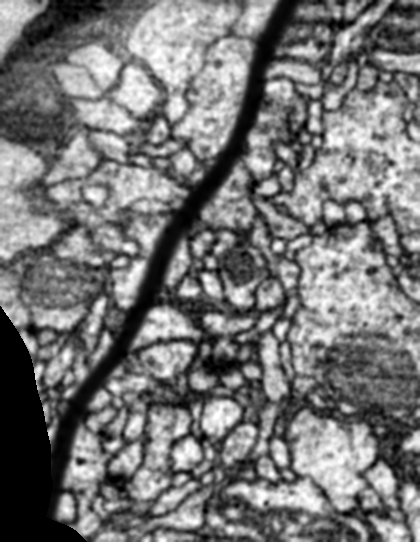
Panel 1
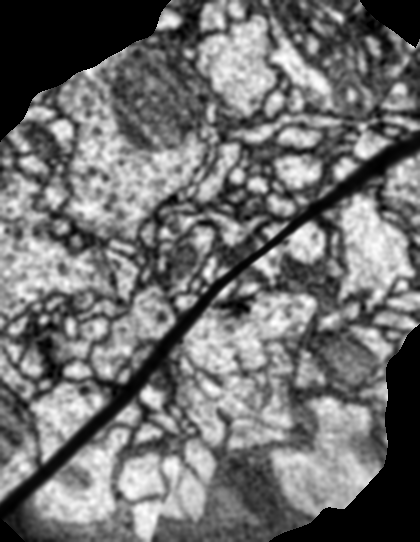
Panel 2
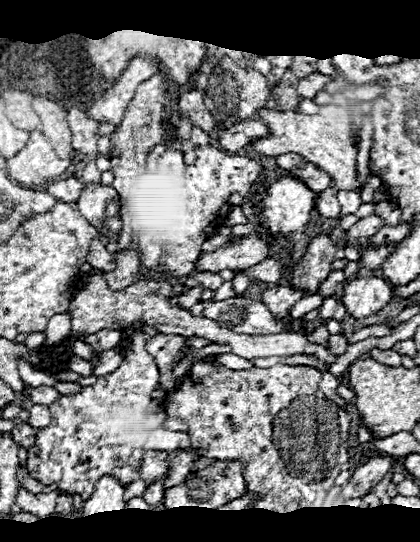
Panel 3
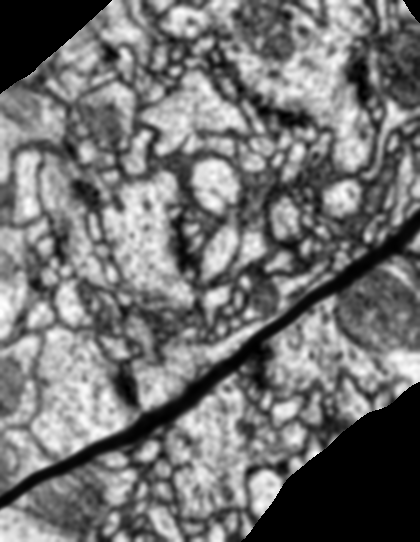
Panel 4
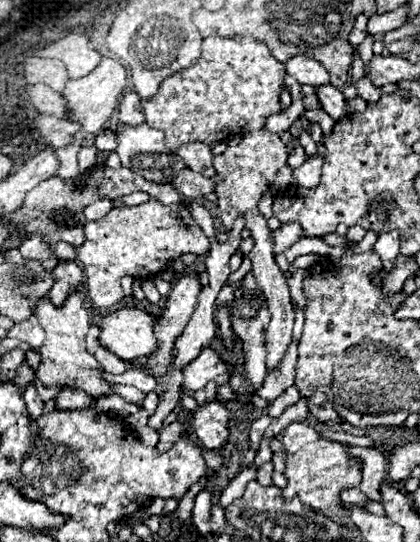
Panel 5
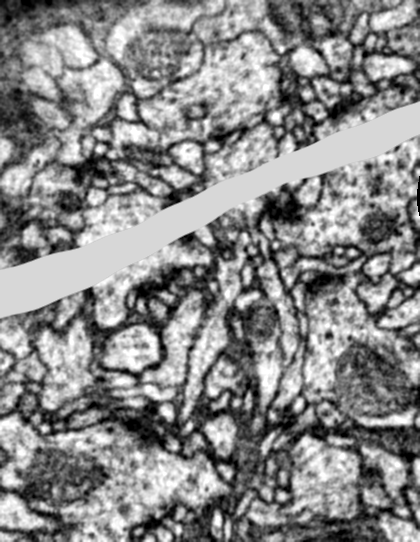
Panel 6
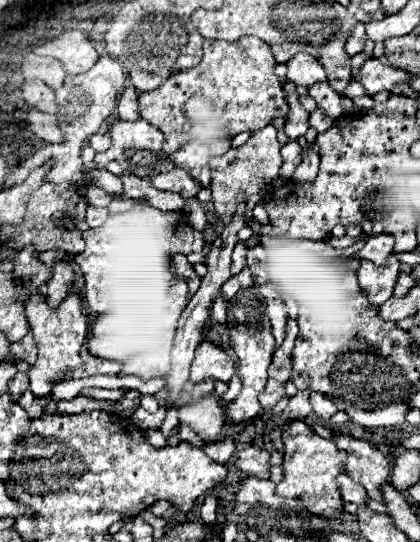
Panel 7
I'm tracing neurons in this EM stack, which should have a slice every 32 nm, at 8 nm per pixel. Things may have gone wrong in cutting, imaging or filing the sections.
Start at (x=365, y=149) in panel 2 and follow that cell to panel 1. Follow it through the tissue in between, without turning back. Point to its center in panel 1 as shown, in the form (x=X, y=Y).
(x=188, y=453)

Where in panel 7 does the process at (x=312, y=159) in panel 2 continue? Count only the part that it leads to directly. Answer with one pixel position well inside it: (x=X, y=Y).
(x=206, y=417)

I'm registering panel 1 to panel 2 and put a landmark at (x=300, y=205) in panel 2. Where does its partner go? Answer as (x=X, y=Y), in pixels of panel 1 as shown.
(x=191, y=393)

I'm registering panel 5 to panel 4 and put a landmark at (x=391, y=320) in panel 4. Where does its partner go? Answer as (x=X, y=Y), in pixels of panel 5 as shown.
(x=393, y=382)

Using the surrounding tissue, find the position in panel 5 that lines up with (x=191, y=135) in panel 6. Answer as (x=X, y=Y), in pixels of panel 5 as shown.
(x=197, y=135)

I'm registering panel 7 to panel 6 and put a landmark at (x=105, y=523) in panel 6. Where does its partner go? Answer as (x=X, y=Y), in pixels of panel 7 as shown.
(x=84, y=517)

